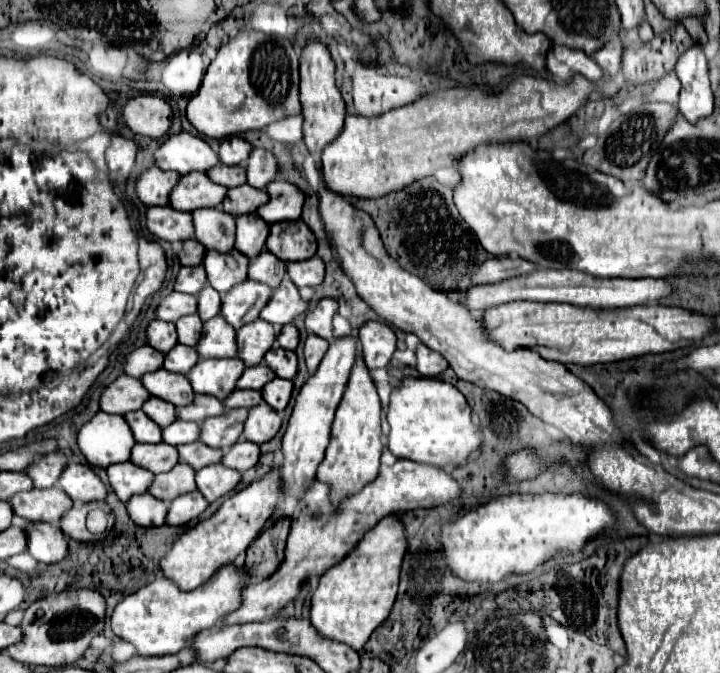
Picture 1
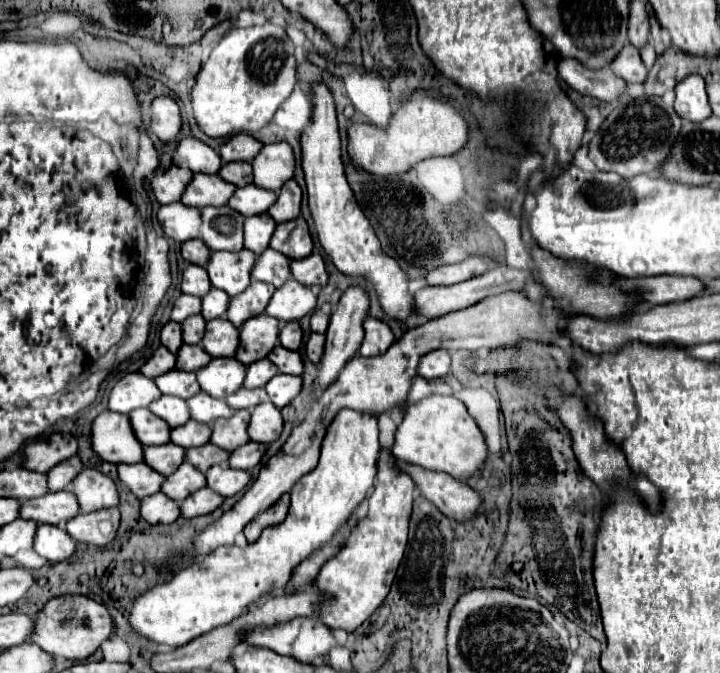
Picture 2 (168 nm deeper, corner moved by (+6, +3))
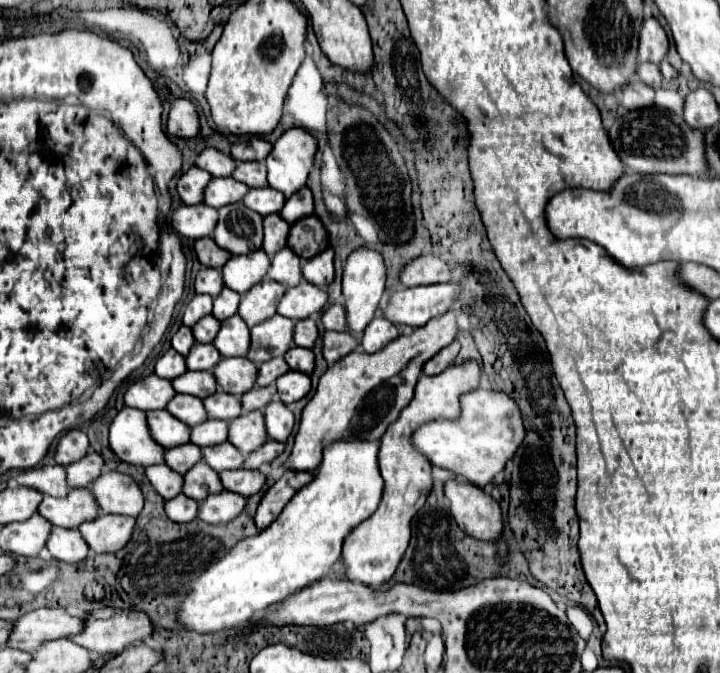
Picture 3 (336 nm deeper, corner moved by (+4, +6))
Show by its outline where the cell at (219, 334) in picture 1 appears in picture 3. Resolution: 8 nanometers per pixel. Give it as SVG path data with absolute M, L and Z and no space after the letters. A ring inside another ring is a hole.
M231 316L221 322L221 330L213 340L221 356L245 356L249 350L249 328L241 316Z

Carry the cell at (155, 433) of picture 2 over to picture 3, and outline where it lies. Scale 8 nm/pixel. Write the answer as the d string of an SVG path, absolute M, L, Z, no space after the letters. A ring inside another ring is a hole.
M151 410L147 414L147 426L153 440L163 448L189 442L189 426L171 416L167 410Z

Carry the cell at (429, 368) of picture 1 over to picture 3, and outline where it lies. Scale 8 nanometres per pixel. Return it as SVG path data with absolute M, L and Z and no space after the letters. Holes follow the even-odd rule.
M455 340L453 344L449 344L447 348L443 348L439 354L435 354L431 360L427 360L423 372L425 372L427 376L435 376L435 374L447 370L447 368L455 362L457 354L459 354L459 342Z

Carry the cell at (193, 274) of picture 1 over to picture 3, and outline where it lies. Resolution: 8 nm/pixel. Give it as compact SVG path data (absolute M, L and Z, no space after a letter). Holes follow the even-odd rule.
M201 268L197 278L195 278L195 292L199 294L209 294L209 296L217 296L217 292L221 292L223 288L223 280L221 280L221 272L213 270L213 268Z

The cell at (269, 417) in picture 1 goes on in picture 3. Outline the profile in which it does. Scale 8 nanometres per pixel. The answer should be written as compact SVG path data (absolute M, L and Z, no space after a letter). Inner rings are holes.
M273 400L267 404L265 408L265 428L267 428L267 436L271 440L277 442L285 442L293 430L295 418L293 412L281 402L281 400Z

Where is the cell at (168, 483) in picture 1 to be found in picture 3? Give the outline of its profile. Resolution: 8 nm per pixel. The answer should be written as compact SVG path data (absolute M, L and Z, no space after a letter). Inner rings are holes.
M197 462L183 476L183 494L201 502L209 492L219 492L223 488L217 472L213 472L205 462Z

